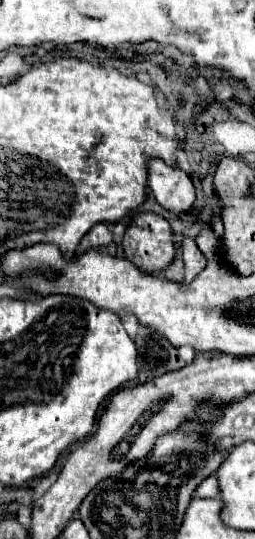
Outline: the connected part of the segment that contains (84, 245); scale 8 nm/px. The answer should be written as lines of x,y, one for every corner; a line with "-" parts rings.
97,223
97,225
81,239
77,251
79,251
79,255
81,255
81,253
85,253
85,251
89,251
89,249
107,245
107,243
111,243
111,241
113,241
113,237
111,237
111,233
109,233
109,229
107,229
107,223

